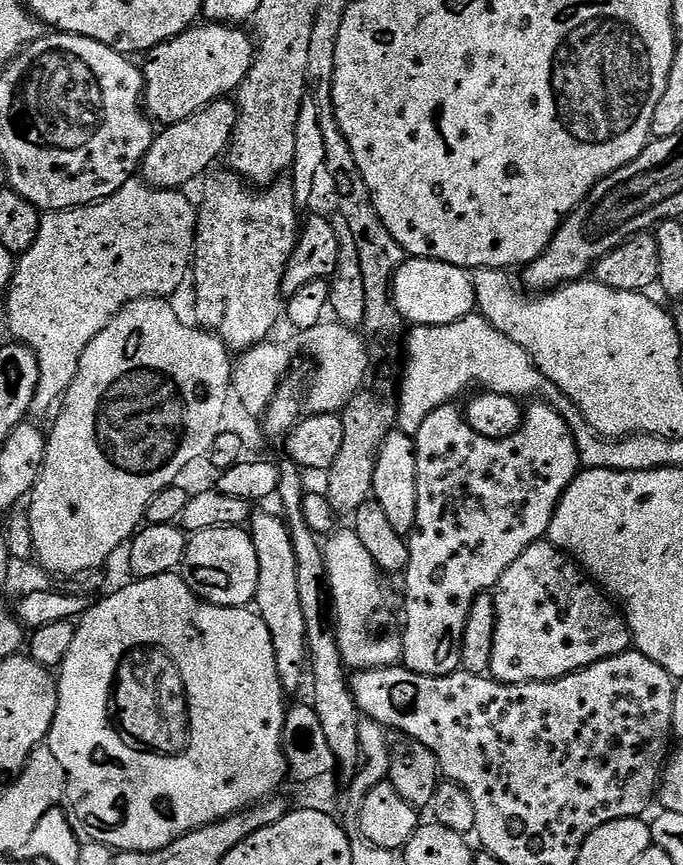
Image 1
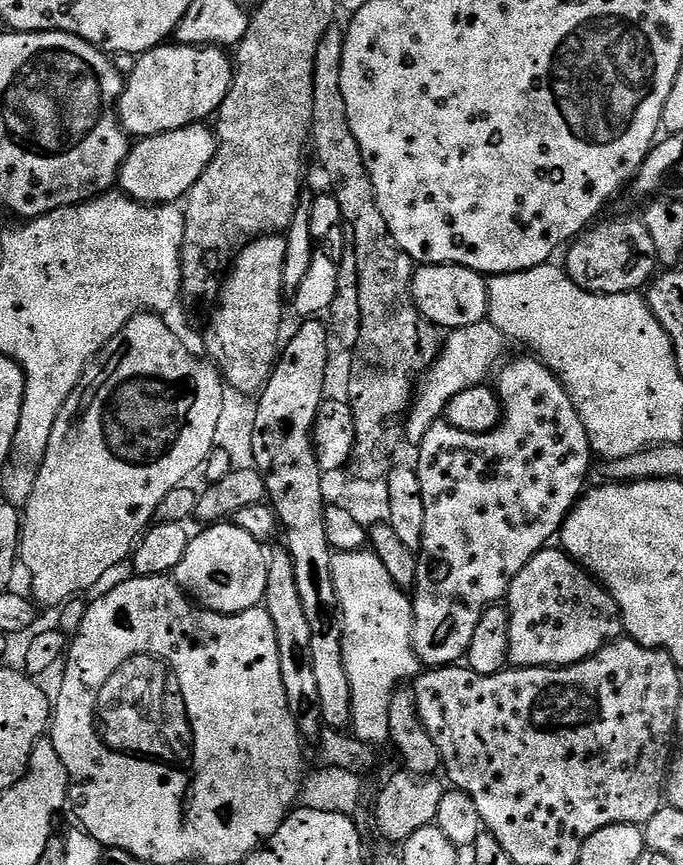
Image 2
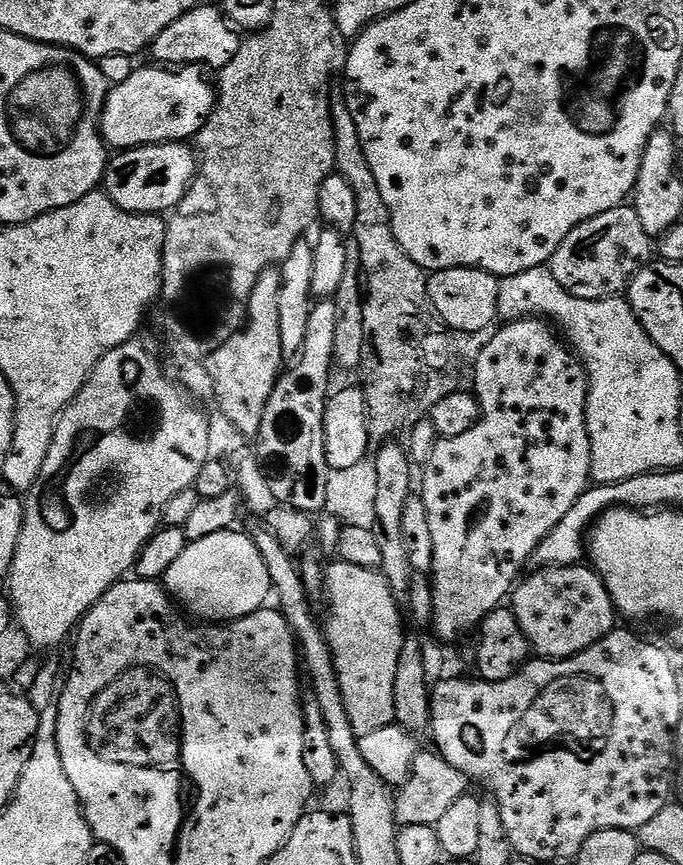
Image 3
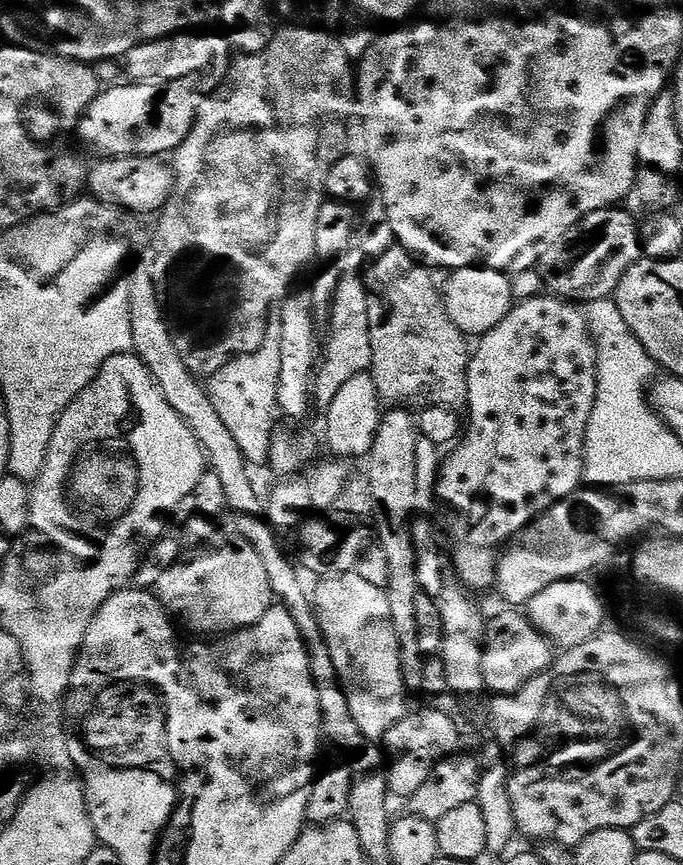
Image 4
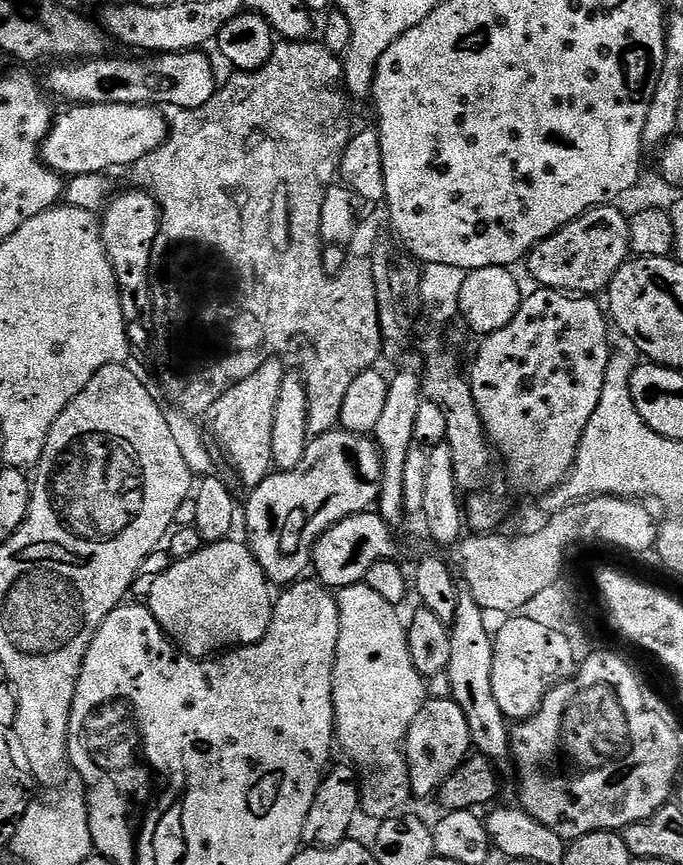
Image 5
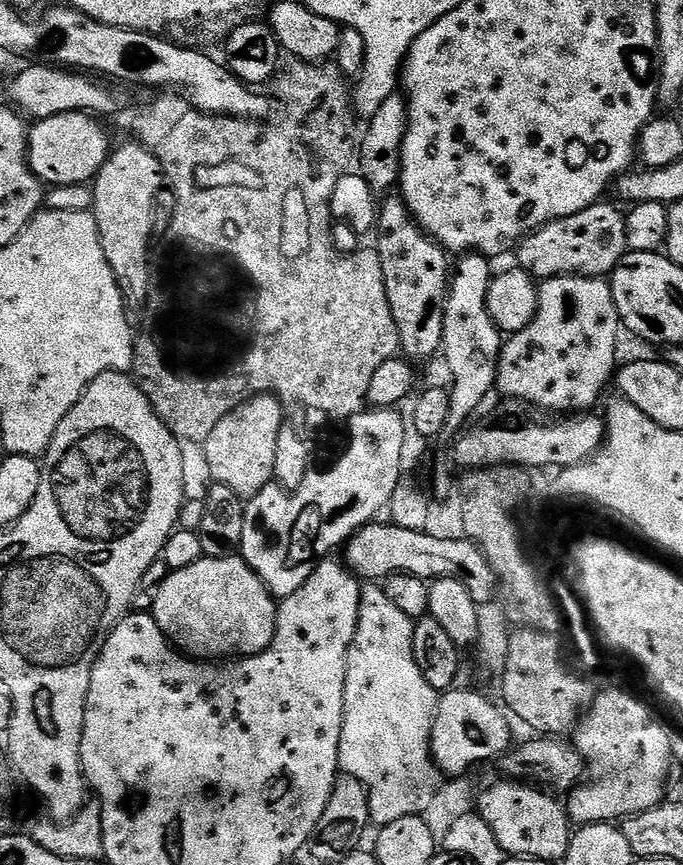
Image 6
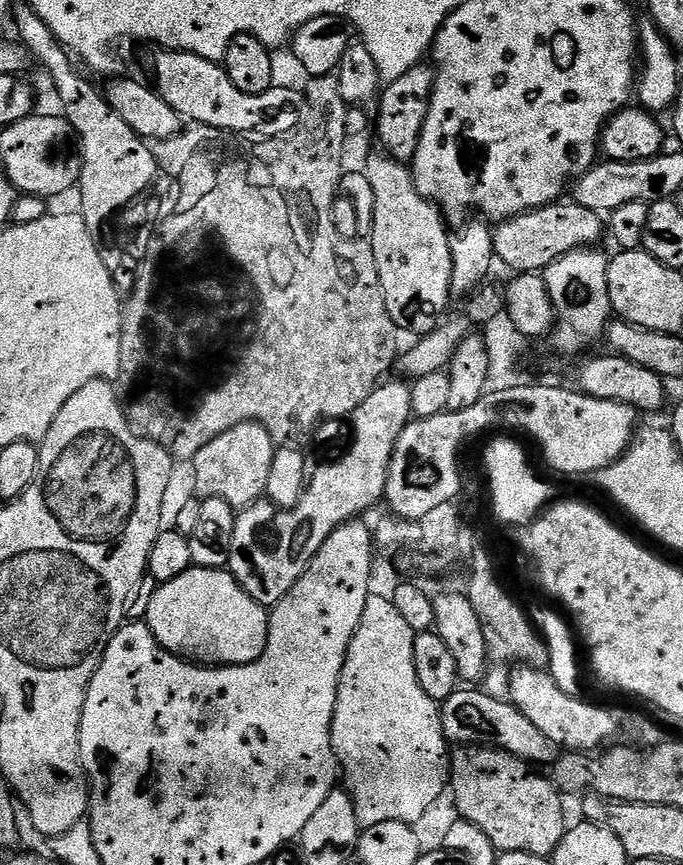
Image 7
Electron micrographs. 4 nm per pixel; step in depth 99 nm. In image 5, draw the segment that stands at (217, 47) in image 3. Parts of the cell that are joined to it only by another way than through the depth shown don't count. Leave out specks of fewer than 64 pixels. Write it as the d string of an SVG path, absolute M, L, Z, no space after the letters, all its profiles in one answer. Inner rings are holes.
M200 50L191 52L162 52L148 54L144 60L108 60L109 58L88 58L83 62L76 62L71 68L71 63L64 62L61 68L56 68L46 80L46 88L53 97L61 96L69 100L69 105L77 104L150 104L153 106L165 106L169 104L172 110L197 108L206 102L210 102L212 95L216 93L218 80L216 72L212 69L210 61L204 57L205 53Z

